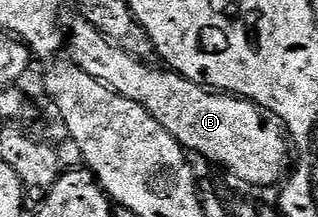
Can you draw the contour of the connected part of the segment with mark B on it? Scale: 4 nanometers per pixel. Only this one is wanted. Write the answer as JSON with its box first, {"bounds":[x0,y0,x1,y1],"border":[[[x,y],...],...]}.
{"bounds":[68,16,292,187],"border":[[[78,16],[71,26],[69,23],[68,50],[69,46],[69,61],[88,72],[92,80],[100,80],[112,92],[140,104],[191,155],[199,154],[223,166],[232,177],[250,186],[277,187],[287,177],[292,162],[288,135],[256,103],[234,94],[207,90],[169,68],[153,70],[150,62],[141,62],[136,56],[128,56],[128,52],[120,52],[85,16]]]}

